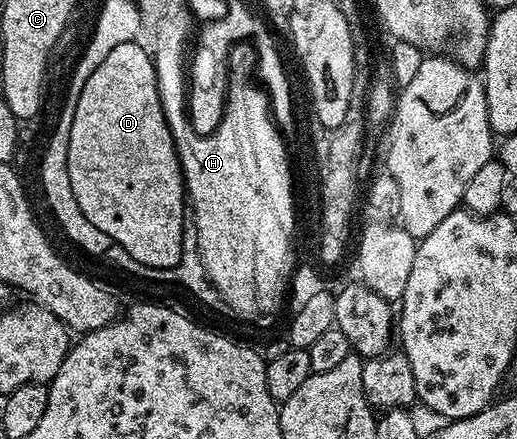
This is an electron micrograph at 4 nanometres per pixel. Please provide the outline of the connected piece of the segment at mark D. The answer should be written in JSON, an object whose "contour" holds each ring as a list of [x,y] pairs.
{"contour":[[[119,44],[86,80],[70,112],[68,170],[70,187],[74,191],[74,199],[78,199],[78,207],[82,207],[82,215],[86,215],[94,227],[106,231],[113,245],[122,247],[130,259],[138,259],[138,263],[148,268],[174,268],[183,251],[186,190],[176,143],[159,99],[151,55],[141,44]]]}

